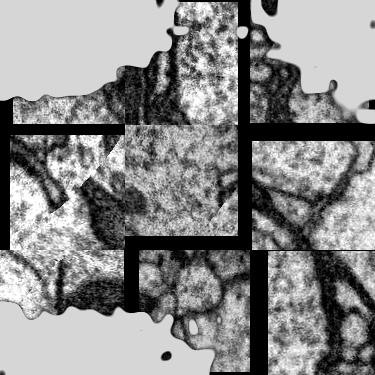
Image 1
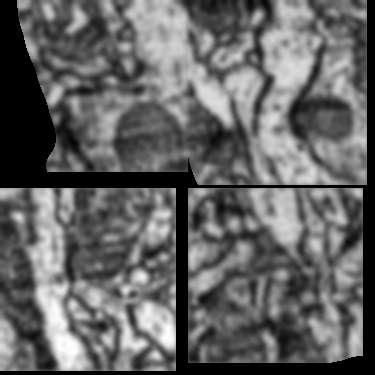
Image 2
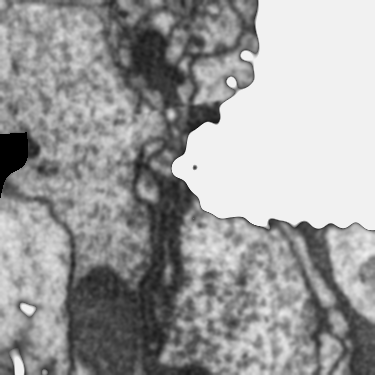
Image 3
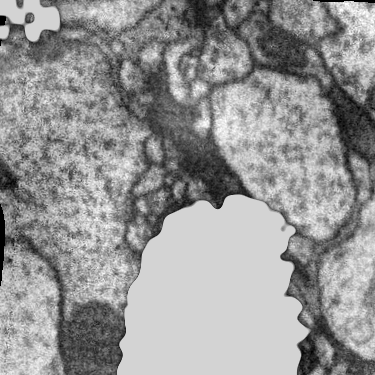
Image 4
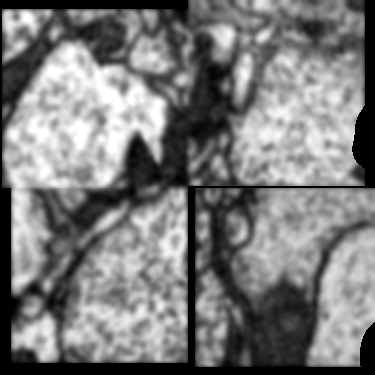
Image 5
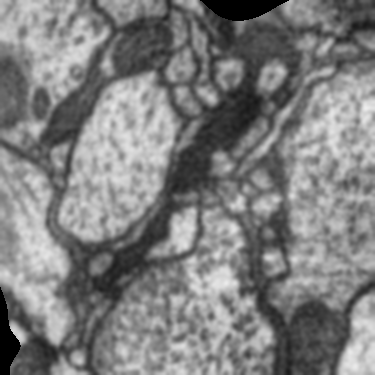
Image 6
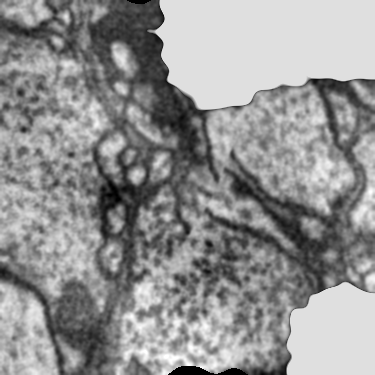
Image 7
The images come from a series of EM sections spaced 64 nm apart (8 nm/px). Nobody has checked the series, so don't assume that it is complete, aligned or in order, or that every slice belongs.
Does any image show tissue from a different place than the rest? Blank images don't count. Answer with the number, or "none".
2

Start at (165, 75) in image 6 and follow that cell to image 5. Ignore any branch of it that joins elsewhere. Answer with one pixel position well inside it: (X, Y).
(151, 55)

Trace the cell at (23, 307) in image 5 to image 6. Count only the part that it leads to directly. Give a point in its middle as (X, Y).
(78, 358)

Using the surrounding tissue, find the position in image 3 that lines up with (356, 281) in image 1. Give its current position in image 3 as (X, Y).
(339, 292)

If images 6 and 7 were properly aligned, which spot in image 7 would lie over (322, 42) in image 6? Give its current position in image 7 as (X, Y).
(74, 19)

